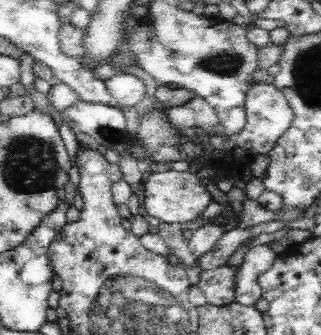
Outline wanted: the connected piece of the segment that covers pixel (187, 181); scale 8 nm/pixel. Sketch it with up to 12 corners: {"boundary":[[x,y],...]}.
{"boundary":[[191,171],[146,172],[144,208],[168,224],[213,201]]}

